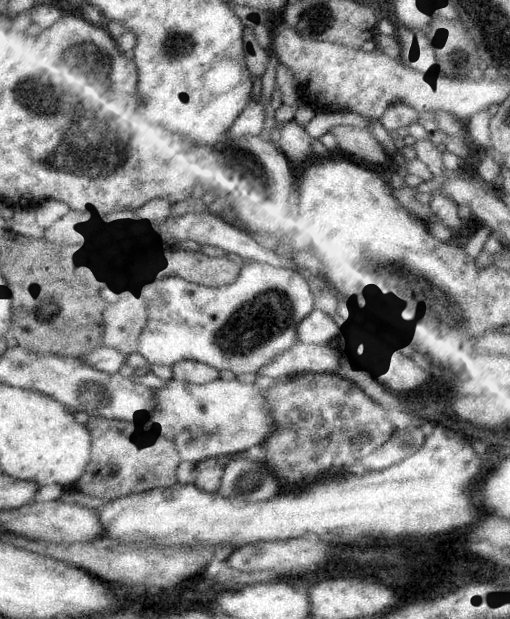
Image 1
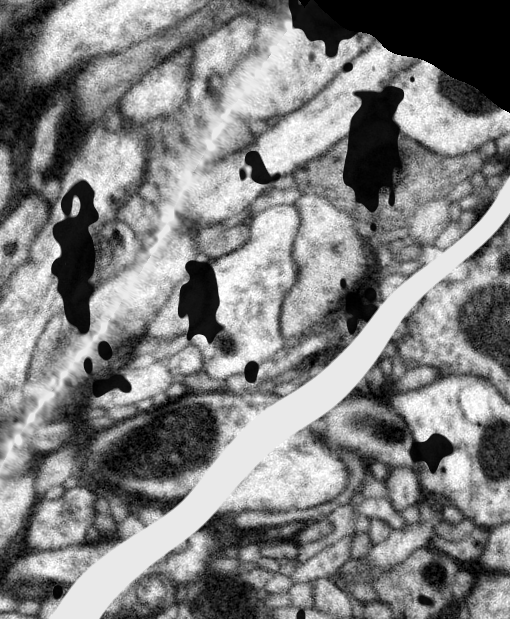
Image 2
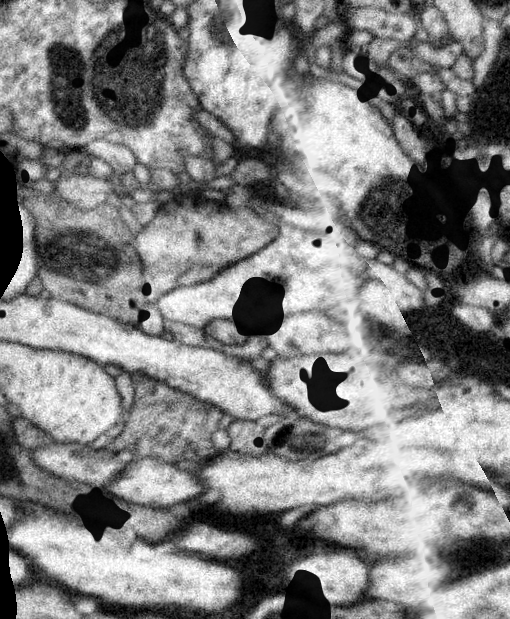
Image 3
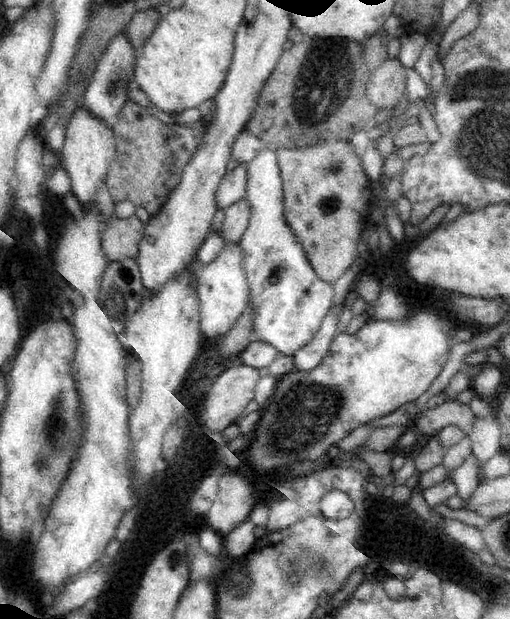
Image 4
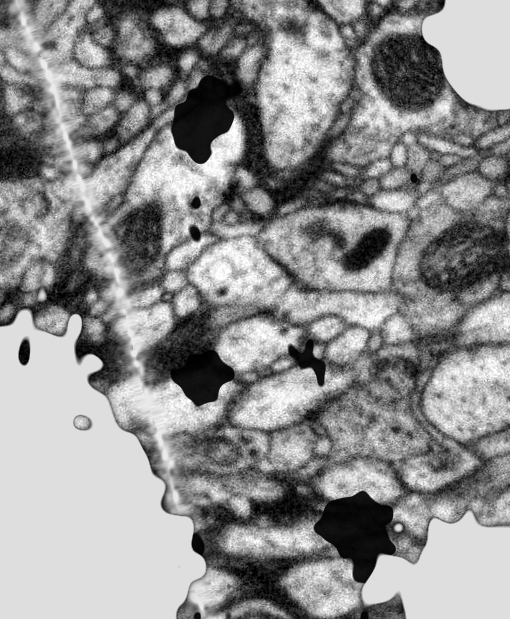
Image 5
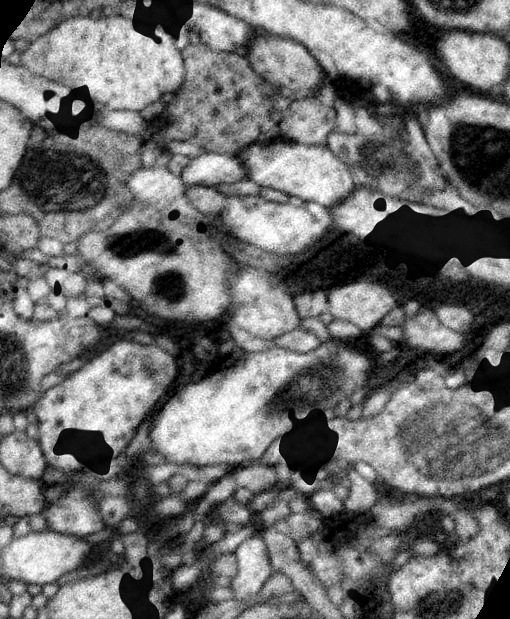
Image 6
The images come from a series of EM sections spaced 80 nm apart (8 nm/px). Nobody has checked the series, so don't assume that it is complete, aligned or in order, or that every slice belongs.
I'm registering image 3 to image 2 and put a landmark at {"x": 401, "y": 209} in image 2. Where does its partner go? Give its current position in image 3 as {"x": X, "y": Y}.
{"x": 106, "y": 220}

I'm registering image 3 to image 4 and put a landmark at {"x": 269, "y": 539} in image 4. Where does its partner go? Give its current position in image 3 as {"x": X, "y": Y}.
{"x": 507, "y": 247}

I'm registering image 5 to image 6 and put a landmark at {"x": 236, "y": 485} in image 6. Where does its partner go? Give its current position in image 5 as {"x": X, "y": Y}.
{"x": 150, "y": 105}

